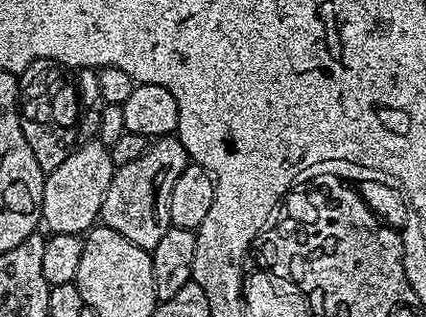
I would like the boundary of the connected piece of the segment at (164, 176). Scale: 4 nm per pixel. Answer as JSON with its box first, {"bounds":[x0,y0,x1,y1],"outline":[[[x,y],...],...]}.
{"bounds":[99,137,188,252],"outline":[[[178,137],[154,139],[145,153],[137,156],[137,160],[116,169],[109,192],[105,192],[105,200],[101,204],[99,217],[102,225],[113,228],[113,232],[121,232],[121,236],[137,244],[137,248],[148,252],[157,248],[161,236],[165,236],[171,226],[169,196],[173,192],[173,184],[188,164],[187,153]]]}

